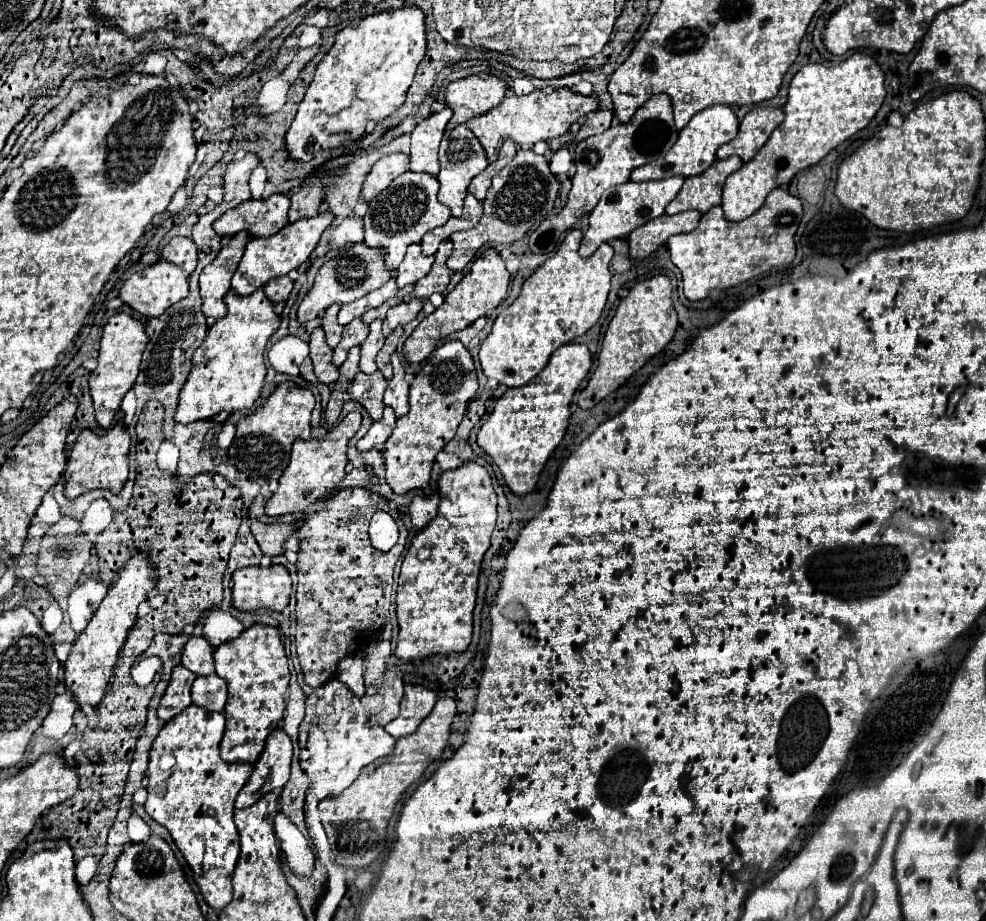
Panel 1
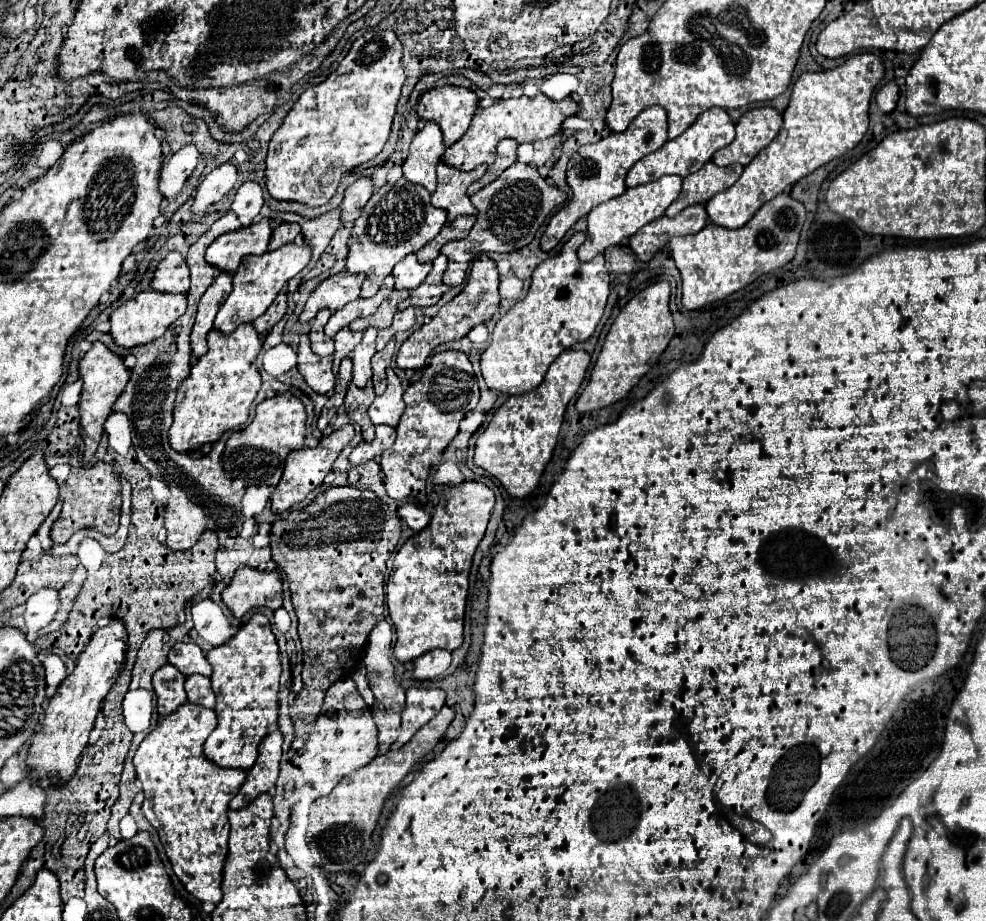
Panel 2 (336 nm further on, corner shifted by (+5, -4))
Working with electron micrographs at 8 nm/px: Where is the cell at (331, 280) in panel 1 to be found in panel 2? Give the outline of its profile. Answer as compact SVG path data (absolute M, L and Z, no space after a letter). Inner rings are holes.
M343 270L339 274L325 278L307 298L307 304L299 316L299 322L313 320L321 308L329 308L331 312L335 312L345 304L357 300L363 280L365 280L363 274L351 274L349 270Z

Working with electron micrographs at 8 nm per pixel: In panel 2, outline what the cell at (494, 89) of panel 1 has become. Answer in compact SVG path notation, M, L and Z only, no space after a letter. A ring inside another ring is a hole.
M441 86L425 92L419 100L417 114L423 120L433 120L441 126L445 144L457 142L479 108L479 98L473 90L461 86Z

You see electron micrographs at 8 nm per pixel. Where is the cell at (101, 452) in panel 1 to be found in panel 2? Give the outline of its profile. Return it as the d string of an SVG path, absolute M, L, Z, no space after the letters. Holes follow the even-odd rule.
M97 462L91 468L73 466L67 478L67 494L63 496L61 516L51 528L51 540L67 542L73 532L85 526L95 526L103 534L113 534L119 526L119 512L121 512L121 482L119 476L113 474L113 466L105 462Z

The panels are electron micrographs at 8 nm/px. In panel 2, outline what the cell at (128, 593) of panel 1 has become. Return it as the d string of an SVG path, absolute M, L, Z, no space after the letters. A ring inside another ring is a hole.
M111 618L107 626L99 628L91 636L91 642L77 658L75 670L61 682L55 696L49 700L45 710L43 730L29 748L27 764L31 770L37 770L39 778L59 776L63 782L73 776L73 772L77 770L75 760L77 756L81 756L83 748L87 746L101 704L121 672L125 650L127 650L127 632L119 618Z

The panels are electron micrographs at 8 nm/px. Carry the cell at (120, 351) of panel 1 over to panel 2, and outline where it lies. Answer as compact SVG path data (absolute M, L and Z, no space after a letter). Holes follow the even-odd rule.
M95 342L93 348L81 358L79 362L79 374L83 380L83 392L79 400L79 412L81 412L81 430L83 430L83 440L85 440L85 454L83 460L89 462L99 446L101 434L103 434L103 422L113 410L113 404L117 396L123 392L125 384L129 382L129 370L123 364L123 358L113 354L103 342Z

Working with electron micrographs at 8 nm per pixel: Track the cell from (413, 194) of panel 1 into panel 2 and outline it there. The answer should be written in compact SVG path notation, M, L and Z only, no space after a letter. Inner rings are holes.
M399 178L395 184L377 188L365 204L361 216L355 220L347 254L347 270L365 272L367 276L361 288L361 298L371 298L399 260L403 260L411 252L417 252L421 246L433 240L445 224L445 218L447 212L437 210L429 202L429 192L405 178Z

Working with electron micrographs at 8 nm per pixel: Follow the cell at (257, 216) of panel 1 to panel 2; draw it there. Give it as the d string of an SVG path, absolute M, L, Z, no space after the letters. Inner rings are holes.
M261 220L257 224L239 228L235 232L221 234L207 248L207 262L219 270L227 270L233 274L243 256L267 252L271 232L273 230L271 230L269 220Z

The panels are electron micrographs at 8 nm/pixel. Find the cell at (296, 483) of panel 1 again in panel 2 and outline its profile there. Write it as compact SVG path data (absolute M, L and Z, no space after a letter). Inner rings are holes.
M345 424L343 428L335 430L331 436L323 438L317 448L301 448L301 450L289 452L289 456L287 456L287 460L285 460L283 478L281 478L281 482L277 484L275 492L271 494L271 510L273 510L275 514L277 514L277 512L287 512L287 510L291 510L295 504L303 502L311 490L315 490L317 486L321 486L321 484L323 484L323 478L331 472L331 466L333 466L333 462L337 460L339 452L351 442L351 438L353 438L353 426L351 426L351 424Z

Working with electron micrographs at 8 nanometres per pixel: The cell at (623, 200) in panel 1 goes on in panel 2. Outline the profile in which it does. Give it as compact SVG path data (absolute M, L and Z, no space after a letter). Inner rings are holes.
M663 176L663 178L655 180L655 182L641 184L641 186L635 186L635 188L627 188L621 196L611 198L609 202L603 202L601 206L593 208L589 212L589 216L587 216L587 220L589 220L587 240L579 246L579 252L577 252L579 260L589 262L593 256L601 254L605 248L621 244L625 238L633 236L639 228L643 228L651 220L663 216L667 206L679 196L681 182L683 180L679 176Z

